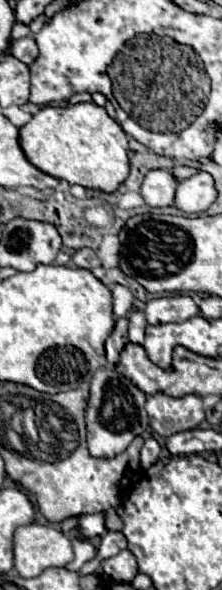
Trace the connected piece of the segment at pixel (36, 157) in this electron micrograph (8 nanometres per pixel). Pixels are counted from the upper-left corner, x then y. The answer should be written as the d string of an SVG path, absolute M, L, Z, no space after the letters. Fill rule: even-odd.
M94 102L64 108L42 108L20 128L20 144L26 158L42 172L102 192L116 192L130 174L128 138L122 126Z

